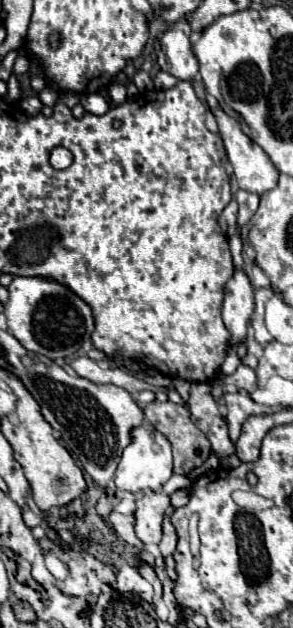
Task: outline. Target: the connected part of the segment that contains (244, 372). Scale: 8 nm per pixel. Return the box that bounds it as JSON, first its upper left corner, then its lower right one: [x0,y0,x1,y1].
[222,364,258,392]

